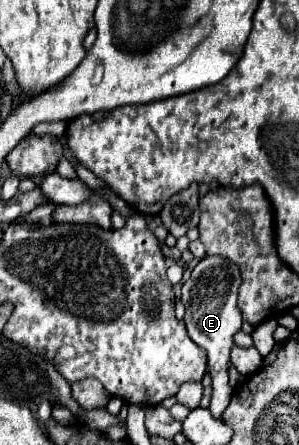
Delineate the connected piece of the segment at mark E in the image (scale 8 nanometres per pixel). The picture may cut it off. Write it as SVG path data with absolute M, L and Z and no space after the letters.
M205 256L191 270L191 278L181 288L181 300L185 304L185 326L193 342L207 350L209 356L209 374L213 378L213 396L209 412L213 418L221 420L233 390L229 386L229 354L233 348L233 336L241 330L243 316L237 306L237 290L241 284L241 272L237 264L223 256Z

